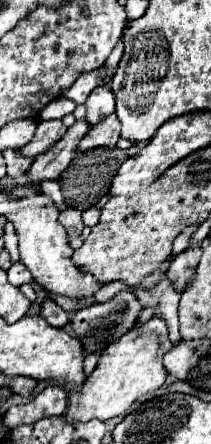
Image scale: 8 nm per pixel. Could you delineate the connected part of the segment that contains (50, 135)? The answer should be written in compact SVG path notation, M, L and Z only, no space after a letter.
M41 121L37 125L37 131L35 131L33 139L21 149L21 153L29 155L29 157L35 157L35 155L43 153L45 149L53 147L63 137L65 131L67 131L67 127L61 121Z

